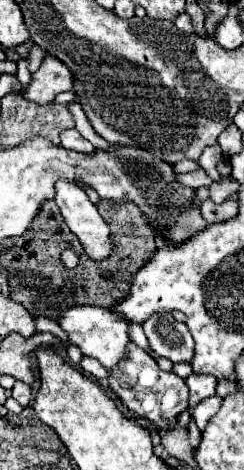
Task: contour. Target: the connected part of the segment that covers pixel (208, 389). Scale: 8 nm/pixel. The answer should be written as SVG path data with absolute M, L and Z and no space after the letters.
M192 373L190 377L186 377L186 383L190 387L190 409L194 409L202 399L212 397L216 393L216 377L212 375Z

